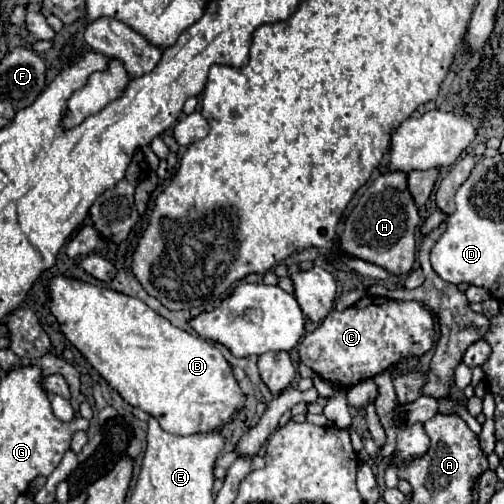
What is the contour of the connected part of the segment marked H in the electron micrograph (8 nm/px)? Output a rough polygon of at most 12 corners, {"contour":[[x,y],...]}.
{"contour":[[404,172],[360,192],[340,248],[404,276],[420,224]]}

